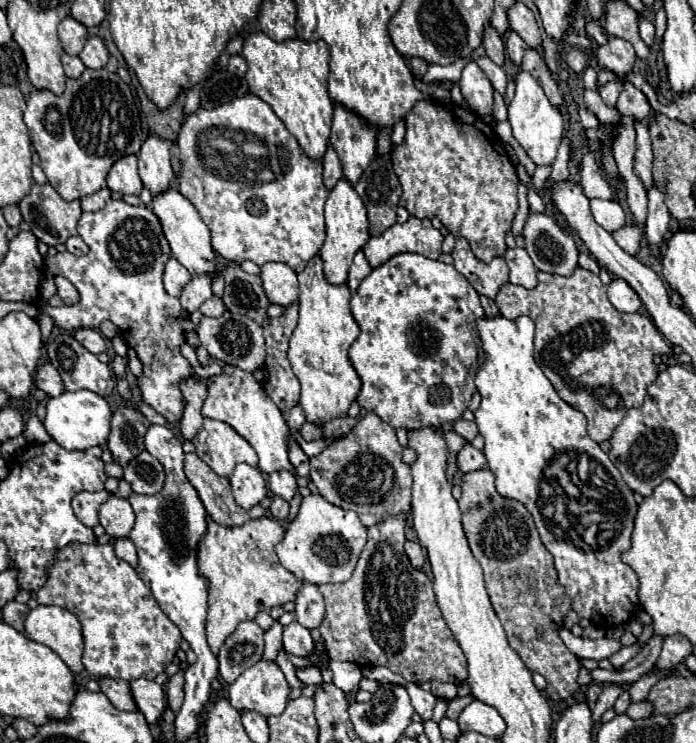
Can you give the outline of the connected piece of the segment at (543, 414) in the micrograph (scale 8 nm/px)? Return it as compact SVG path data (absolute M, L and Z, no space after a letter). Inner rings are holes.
M497 316L495 320L485 318L477 320L477 330L487 358L475 376L475 386L481 392L481 406L475 412L475 422L481 436L485 438L483 452L489 470L495 474L497 492L503 498L521 502L533 516L543 546L555 558L555 570L559 574L557 582L571 598L571 608L581 618L589 618L599 628L611 630L623 626L631 614L637 616L641 612L639 576L631 566L621 560L621 554L631 548L633 522L639 508L635 502L635 494L625 484L609 456L599 448L597 442L587 436L585 416L577 408L569 406L563 398L559 398L553 384L537 366L533 358L533 320L529 316L521 316L519 320L507 320L503 316ZM559 452L567 454L565 470L557 470L553 466L553 458L557 458L555 454ZM543 482L555 482L563 490L557 492L561 496L547 500L547 496L543 496L545 492L541 492Z

